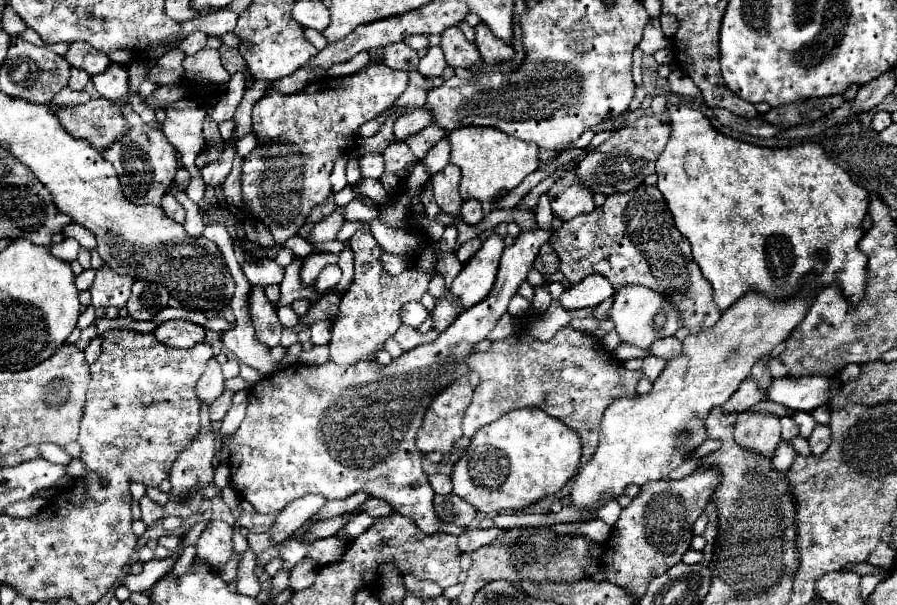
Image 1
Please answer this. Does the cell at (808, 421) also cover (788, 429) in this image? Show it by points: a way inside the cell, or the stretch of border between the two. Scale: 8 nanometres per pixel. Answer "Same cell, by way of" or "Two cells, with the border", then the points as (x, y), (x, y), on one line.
Two cells, with the border (788, 416), (792, 417), (796, 421), (797, 427), (799, 427), (800, 429), (800, 435)

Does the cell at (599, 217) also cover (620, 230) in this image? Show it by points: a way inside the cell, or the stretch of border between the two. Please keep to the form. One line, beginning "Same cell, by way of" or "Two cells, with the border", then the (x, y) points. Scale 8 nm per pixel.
Same cell, by way of (606, 227)

